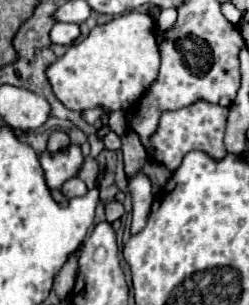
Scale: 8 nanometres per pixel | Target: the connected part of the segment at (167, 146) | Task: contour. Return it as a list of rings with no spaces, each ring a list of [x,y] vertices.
[[[197,100],[197,104],[189,104],[179,110],[169,110],[161,114],[159,126],[151,136],[151,156],[161,162],[169,172],[175,172],[183,160],[183,156],[191,150],[201,150],[213,160],[223,160],[227,156],[227,148],[223,144],[225,124],[227,124],[229,108],[221,108],[217,104],[209,104],[205,100]]]

